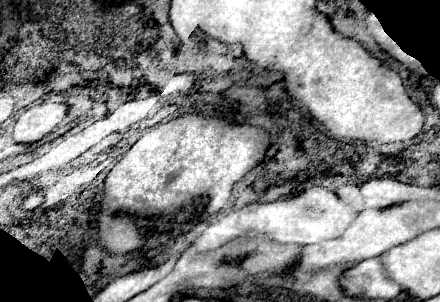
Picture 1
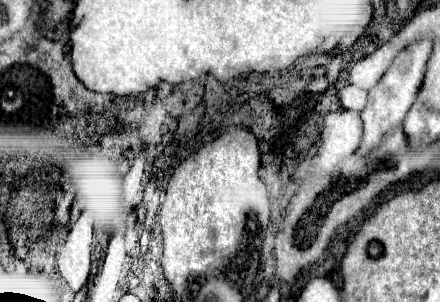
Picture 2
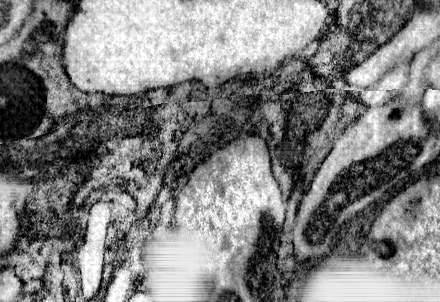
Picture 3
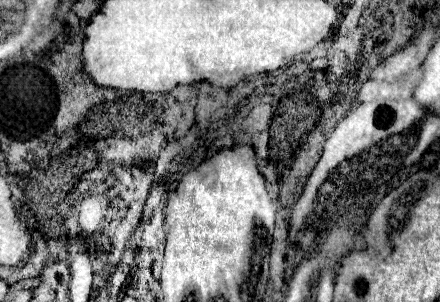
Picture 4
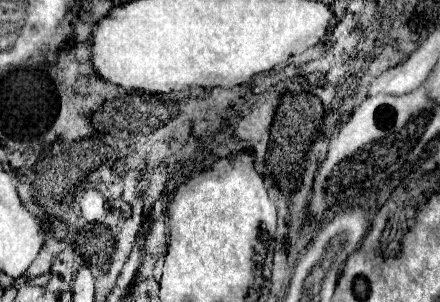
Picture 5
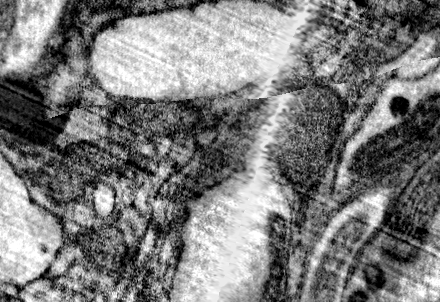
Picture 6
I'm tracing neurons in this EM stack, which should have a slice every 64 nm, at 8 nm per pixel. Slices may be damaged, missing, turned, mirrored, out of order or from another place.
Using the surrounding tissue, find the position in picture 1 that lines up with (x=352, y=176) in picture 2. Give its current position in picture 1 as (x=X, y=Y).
(x=298, y=256)

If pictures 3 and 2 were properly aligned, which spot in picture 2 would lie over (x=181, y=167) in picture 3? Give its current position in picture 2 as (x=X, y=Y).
(x=169, y=168)

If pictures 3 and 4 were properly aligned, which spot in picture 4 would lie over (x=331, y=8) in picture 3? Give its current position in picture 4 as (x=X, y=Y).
(x=343, y=7)

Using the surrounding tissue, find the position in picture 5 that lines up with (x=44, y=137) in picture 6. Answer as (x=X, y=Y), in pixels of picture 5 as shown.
(x=35, y=132)

